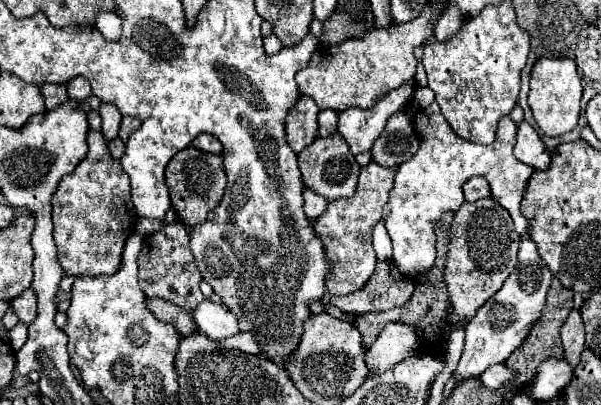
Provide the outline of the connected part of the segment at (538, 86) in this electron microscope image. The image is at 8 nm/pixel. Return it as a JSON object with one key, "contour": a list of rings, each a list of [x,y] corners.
{"contour":[[[540,58],[530,74],[530,94],[528,104],[532,108],[534,120],[546,136],[562,136],[576,128],[580,116],[582,84],[576,72],[576,64],[570,58]]]}

